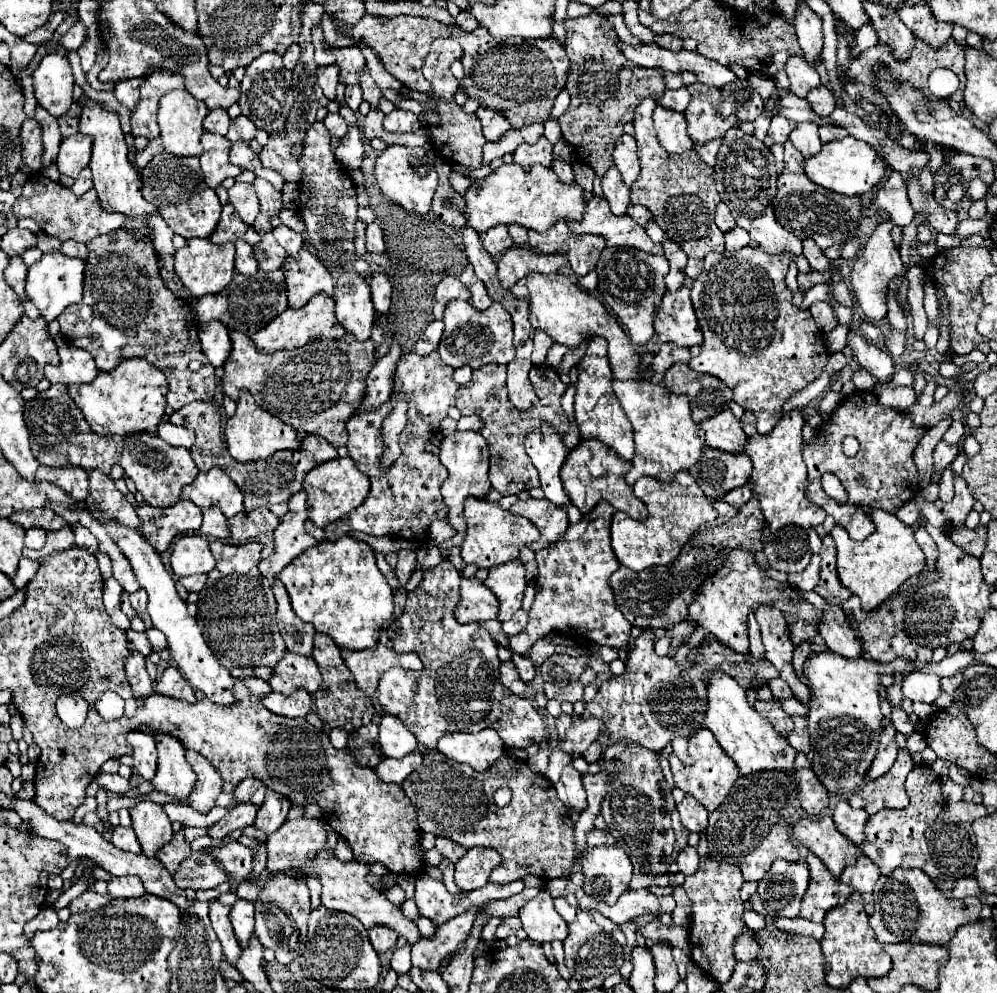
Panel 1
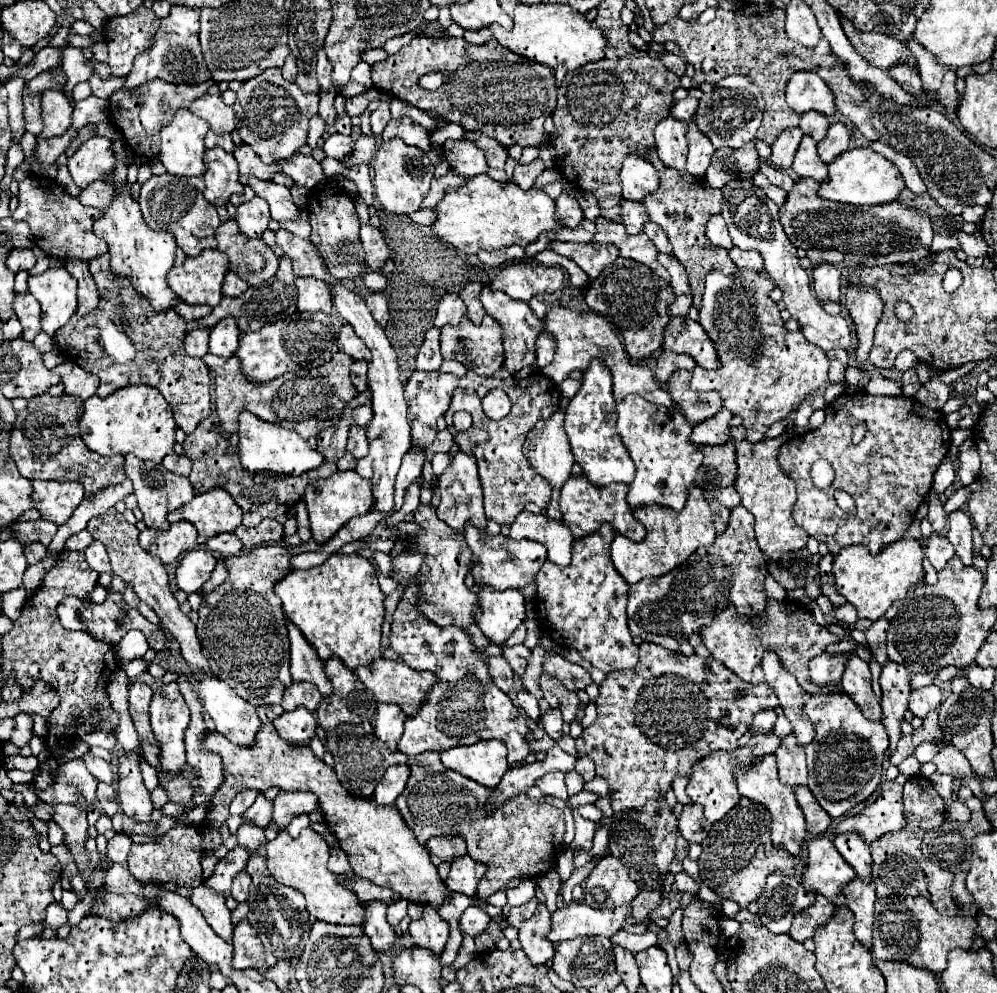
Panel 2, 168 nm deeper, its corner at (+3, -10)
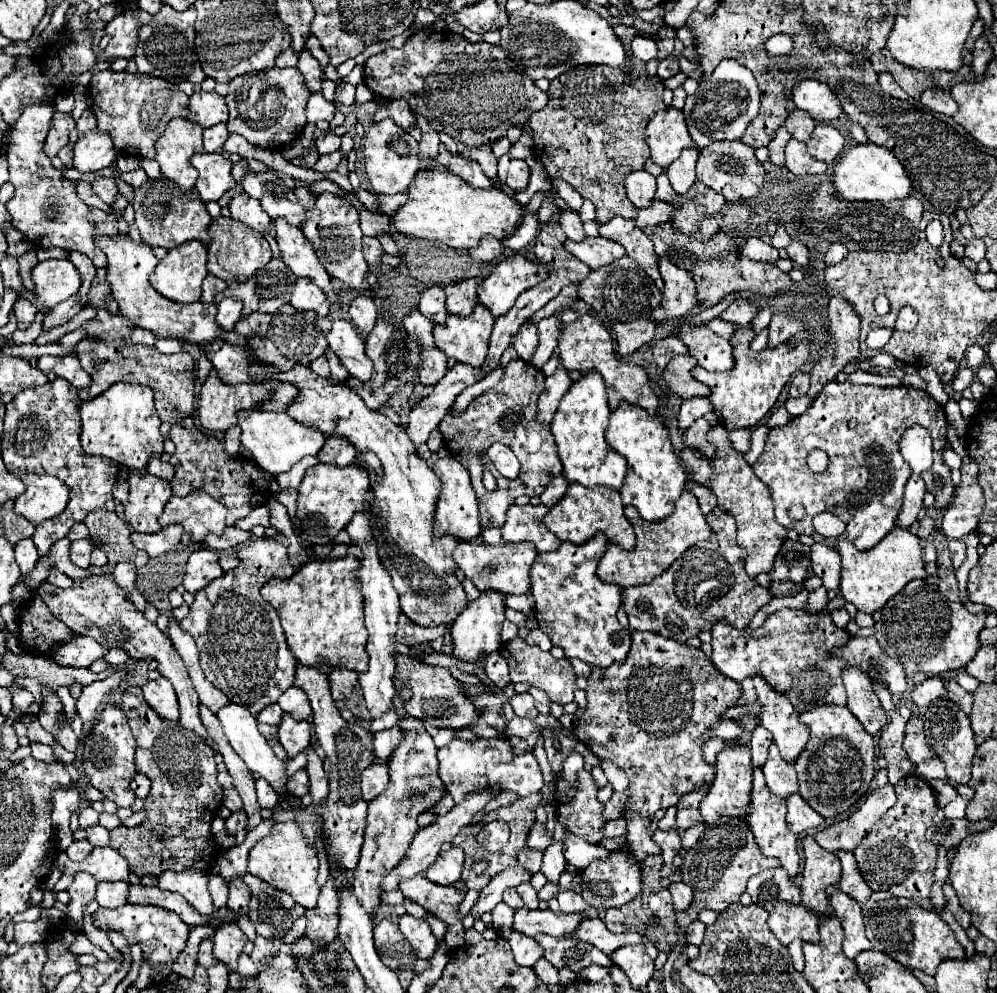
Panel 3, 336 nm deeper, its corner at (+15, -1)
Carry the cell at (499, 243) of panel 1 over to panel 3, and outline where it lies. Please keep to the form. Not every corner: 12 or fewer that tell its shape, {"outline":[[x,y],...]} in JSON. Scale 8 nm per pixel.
{"outline":[[485,235],[469,255],[477,261],[493,261],[505,245]]}

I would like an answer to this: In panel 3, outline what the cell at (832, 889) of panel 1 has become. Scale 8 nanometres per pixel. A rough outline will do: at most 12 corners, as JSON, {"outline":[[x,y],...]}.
{"outline":[[777,903],[769,927],[787,945],[817,943],[819,915],[801,903]]}

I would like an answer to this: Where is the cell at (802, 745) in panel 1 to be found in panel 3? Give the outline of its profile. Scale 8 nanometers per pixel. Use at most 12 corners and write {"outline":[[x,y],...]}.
{"outline":[[775,743],[763,765],[769,791],[785,799],[799,791],[793,763]]}

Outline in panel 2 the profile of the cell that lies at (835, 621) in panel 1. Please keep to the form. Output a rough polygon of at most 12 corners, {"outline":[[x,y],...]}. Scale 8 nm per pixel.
{"outline":[[851,656],[841,686],[865,718],[883,720],[869,664]]}

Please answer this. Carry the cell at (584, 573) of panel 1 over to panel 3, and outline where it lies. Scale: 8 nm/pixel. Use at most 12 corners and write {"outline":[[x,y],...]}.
{"outline":[[607,539],[561,543],[531,565],[539,627],[567,657],[623,661]]}

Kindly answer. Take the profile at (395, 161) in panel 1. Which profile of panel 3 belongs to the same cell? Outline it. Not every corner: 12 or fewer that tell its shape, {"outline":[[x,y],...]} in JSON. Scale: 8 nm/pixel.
{"outline":[[391,119],[363,139],[373,191],[407,191],[419,171],[419,143]]}

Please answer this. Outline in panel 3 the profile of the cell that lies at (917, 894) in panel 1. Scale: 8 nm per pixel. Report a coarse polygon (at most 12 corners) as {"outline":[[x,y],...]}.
{"outline":[[871,893],[867,939],[909,969],[935,975],[965,957],[939,913]]}

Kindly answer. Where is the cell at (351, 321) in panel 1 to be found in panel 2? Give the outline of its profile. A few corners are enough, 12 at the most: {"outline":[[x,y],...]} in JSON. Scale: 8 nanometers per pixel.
{"outline":[[349,324],[341,328],[339,350],[367,362],[371,352]]}

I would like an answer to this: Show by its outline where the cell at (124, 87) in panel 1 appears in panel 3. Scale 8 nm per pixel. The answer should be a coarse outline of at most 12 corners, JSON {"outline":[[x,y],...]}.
{"outline":[[163,5],[143,25],[137,71],[201,83],[197,13]]}

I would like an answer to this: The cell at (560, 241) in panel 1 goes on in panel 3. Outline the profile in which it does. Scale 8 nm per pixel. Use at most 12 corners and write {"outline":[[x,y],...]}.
{"outline":[[605,237],[567,239],[571,255],[591,269],[625,255],[625,249]]}

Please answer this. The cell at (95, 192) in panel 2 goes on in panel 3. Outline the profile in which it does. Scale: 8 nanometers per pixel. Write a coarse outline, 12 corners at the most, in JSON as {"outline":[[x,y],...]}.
{"outline":[[97,177],[91,189],[101,201],[111,205],[117,187],[109,177]]}

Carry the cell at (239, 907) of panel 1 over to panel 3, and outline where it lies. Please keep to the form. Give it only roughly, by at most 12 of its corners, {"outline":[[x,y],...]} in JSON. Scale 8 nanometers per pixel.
{"outline":[[233,921],[213,937],[213,955],[233,971],[247,937]]}

